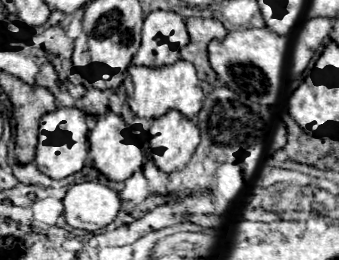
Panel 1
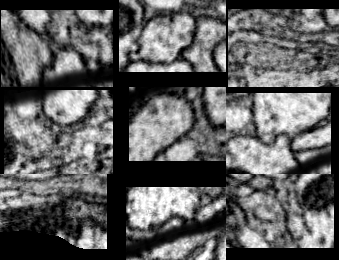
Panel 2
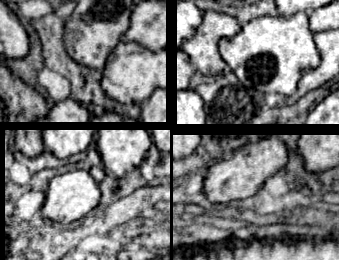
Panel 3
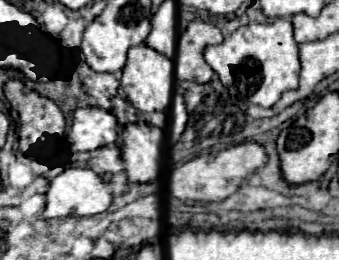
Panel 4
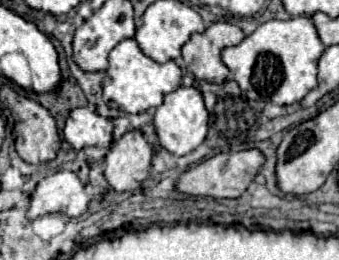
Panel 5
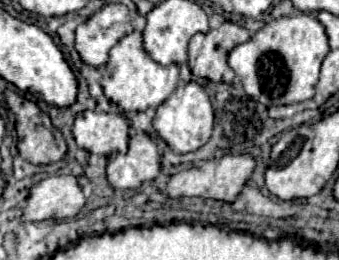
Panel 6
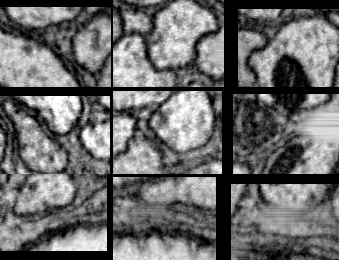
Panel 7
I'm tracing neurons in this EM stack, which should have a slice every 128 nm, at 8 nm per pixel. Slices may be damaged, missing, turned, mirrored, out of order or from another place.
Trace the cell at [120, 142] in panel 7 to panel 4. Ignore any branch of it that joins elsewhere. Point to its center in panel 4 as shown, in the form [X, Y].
[94, 127]

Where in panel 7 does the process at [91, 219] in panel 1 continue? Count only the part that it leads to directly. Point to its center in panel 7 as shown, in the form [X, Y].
[47, 189]

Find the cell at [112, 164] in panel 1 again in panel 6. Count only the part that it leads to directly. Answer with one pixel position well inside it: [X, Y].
[142, 162]

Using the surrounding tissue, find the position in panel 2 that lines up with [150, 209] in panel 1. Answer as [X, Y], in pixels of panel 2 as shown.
[238, 16]

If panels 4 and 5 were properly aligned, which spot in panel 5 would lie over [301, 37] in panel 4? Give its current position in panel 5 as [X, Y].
[315, 36]

